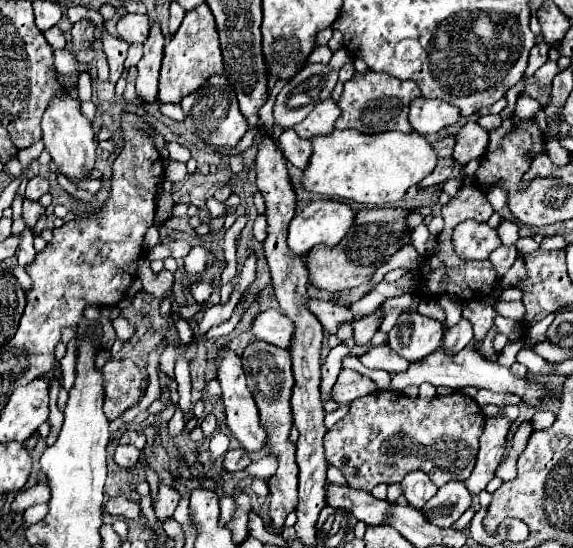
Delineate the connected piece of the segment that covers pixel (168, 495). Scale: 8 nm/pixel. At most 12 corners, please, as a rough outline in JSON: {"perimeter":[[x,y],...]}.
{"perimeter":[[160,485],[154,511],[158,521],[172,517],[180,493]]}

